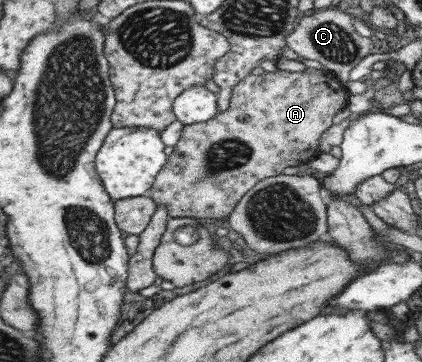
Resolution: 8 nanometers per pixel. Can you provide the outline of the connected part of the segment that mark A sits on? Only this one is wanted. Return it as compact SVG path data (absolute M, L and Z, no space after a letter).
M306 68L302 72L288 72L277 69L274 72L265 71L259 75L248 74L243 80L240 80L232 87L233 98L245 98L245 122L239 120L239 116L237 116L239 110L229 108L225 114L218 113L215 117L206 120L205 122L183 125L179 140L172 146L171 153L166 156L165 164L163 164L161 170L157 172L153 184L147 192L147 196L153 200L155 205L159 204L159 206L163 206L163 208L167 210L168 218L187 217L196 220L212 218L215 221L220 218L227 218L228 214L233 210L235 203L237 203L243 194L257 183L257 181L270 176L280 175L281 172L283 172L283 168L300 165L315 157L319 152L320 134L323 134L323 131L327 130L327 128L332 125L331 118L346 107L349 96L348 92L345 90L345 86L343 86L332 73L329 73L325 69L319 70L315 68Z

